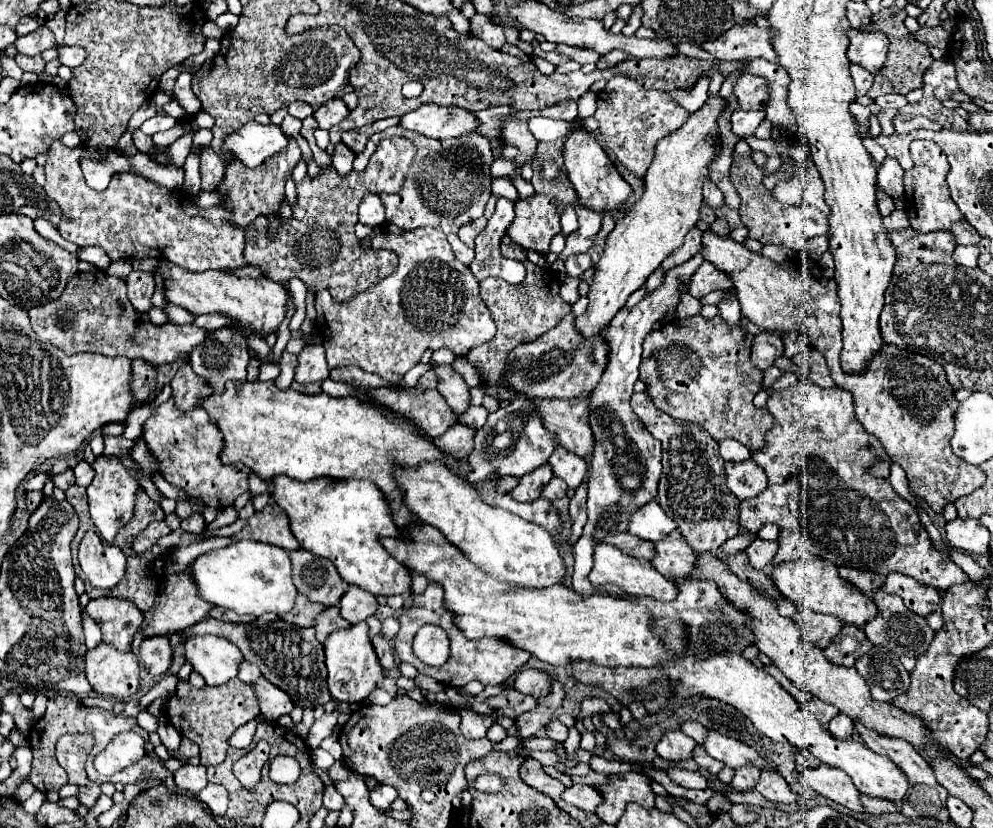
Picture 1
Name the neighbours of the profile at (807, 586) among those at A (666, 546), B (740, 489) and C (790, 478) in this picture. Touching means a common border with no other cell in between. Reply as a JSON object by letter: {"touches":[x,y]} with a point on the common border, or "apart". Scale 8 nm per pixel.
{"A":"apart","B":"apart","C":{"touches":[805,555]}}

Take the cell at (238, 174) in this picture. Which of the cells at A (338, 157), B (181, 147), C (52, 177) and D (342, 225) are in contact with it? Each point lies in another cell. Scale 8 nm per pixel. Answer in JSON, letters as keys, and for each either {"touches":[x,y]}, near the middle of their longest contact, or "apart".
{"A":"apart","B":"apart","C":{"touches":[231,218]},"D":{"touches":[266,227]}}

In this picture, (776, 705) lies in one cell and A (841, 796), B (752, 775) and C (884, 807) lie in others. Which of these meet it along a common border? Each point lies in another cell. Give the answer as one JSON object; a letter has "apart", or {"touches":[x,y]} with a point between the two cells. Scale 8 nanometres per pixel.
{"A":{"touches":[845,773]},"B":"apart","C":{"touches":[880,798]}}

